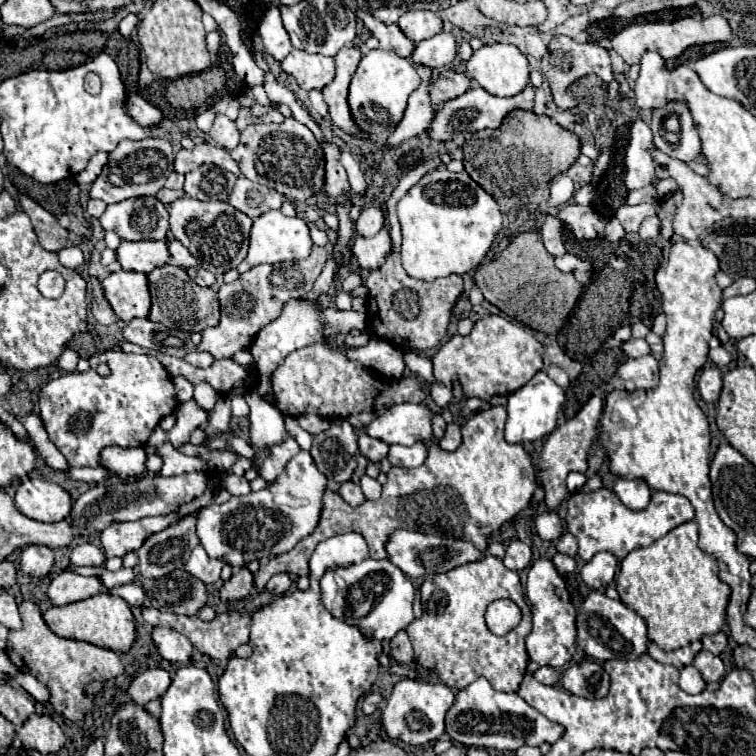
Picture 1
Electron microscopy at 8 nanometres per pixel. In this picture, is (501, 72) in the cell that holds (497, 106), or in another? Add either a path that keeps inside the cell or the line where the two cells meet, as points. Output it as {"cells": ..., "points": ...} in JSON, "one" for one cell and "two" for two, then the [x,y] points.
{"cells":"two","points":[[475,85],[481,86],[485,91],[497,97],[514,97],[522,93],[527,88],[527,85],[530,84]]}

